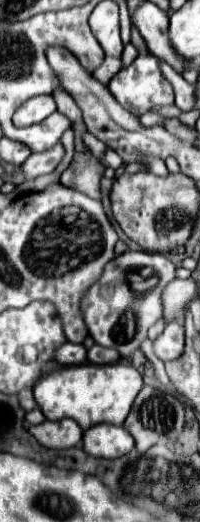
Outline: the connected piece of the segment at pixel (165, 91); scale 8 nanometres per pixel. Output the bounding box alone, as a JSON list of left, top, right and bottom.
[107,28,173,116]

